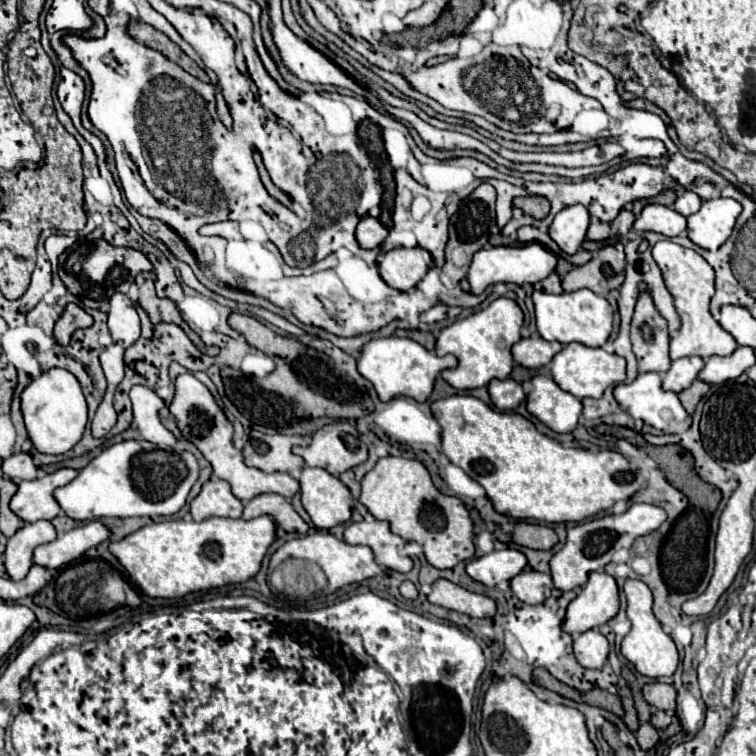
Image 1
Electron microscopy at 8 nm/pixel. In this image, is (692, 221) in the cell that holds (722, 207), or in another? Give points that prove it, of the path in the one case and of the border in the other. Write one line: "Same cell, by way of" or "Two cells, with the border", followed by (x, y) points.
Same cell, by way of (700, 226)

